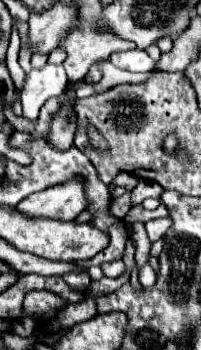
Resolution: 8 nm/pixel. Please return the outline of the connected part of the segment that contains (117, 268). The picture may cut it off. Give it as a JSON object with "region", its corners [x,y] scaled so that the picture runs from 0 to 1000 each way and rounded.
{"region":[[[612,743],[512,749],[512,754],[502,754],[502,771],[522,777],[522,789],[552,789],[552,794],[572,794],[572,789],[592,789],[592,783],[622,771],[622,754],[612,754]]]}

